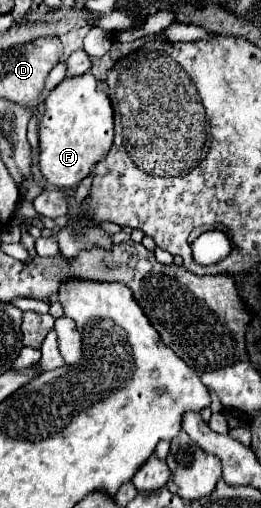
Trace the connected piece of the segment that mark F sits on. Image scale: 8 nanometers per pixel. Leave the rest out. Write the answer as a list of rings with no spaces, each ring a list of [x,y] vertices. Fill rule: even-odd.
[[[91,75],[63,79],[45,99],[45,113],[39,123],[39,169],[51,187],[77,187],[113,143],[113,107],[109,95]]]

